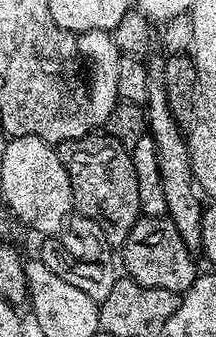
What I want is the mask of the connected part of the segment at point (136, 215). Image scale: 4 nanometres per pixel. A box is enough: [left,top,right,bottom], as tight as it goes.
[57,135,141,247]

